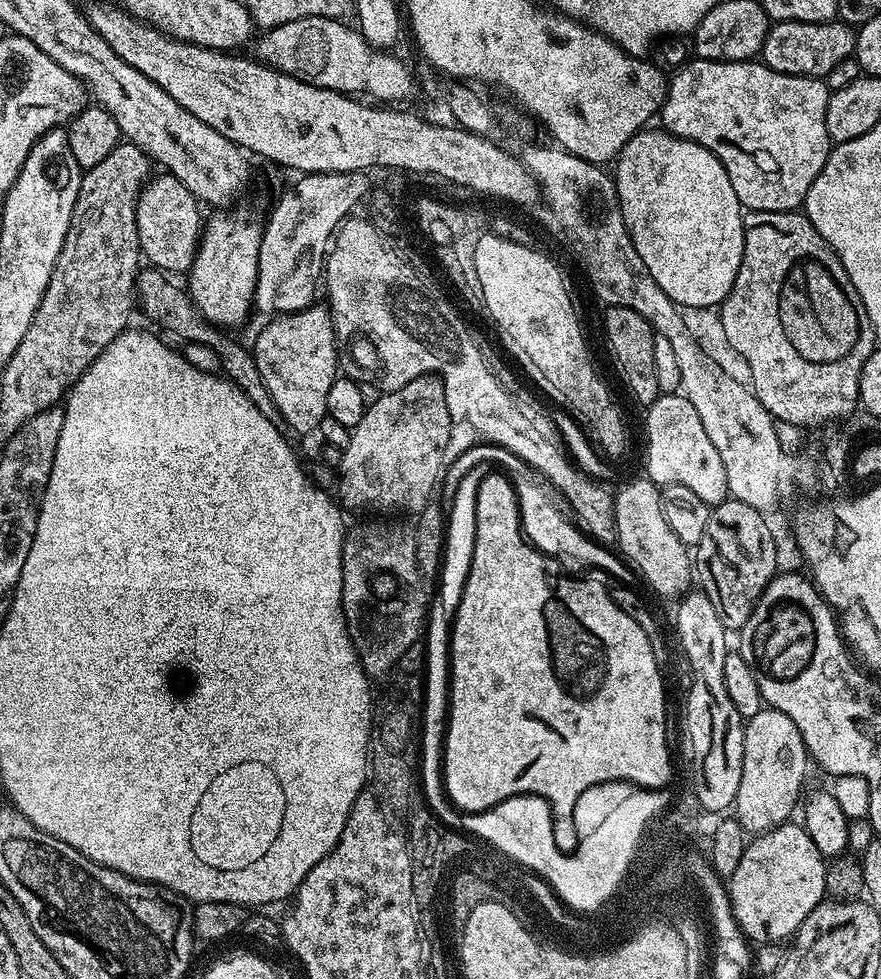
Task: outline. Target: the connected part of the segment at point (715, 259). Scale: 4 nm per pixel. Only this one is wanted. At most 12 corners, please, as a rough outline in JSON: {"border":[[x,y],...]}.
{"border":[[648,126],[614,161],[628,233],[684,310],[723,304],[744,212],[706,146]]}

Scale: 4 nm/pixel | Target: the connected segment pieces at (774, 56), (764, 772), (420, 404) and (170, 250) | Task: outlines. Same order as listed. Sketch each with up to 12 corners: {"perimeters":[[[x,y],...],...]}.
{"perimeters":[[[782,20],[763,63],[791,76],[831,77],[856,51],[853,25]],[[763,707],[744,725],[734,805],[745,833],[789,823],[810,757]],[[438,376],[377,395],[339,453],[345,509],[420,512],[454,421]],[[169,174],[136,199],[139,251],[187,273],[200,247],[196,197]]]}

